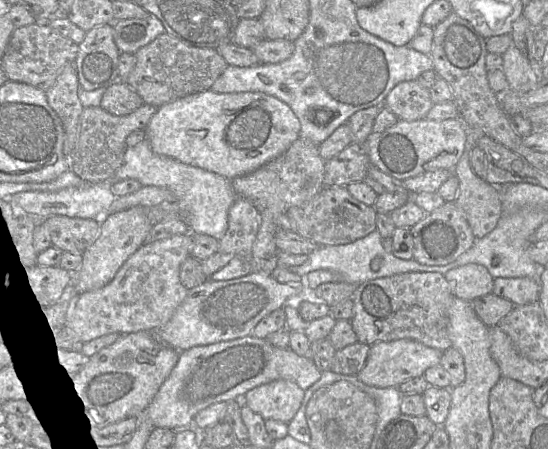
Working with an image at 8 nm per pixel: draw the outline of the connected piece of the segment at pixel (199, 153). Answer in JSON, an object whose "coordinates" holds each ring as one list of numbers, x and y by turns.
{"coordinates":[[209,89,159,107,145,128,145,139,156,154,232,180,254,172,285,153,299,138,300,130,300,122,292,109,271,95,263,92,217,93]]}

